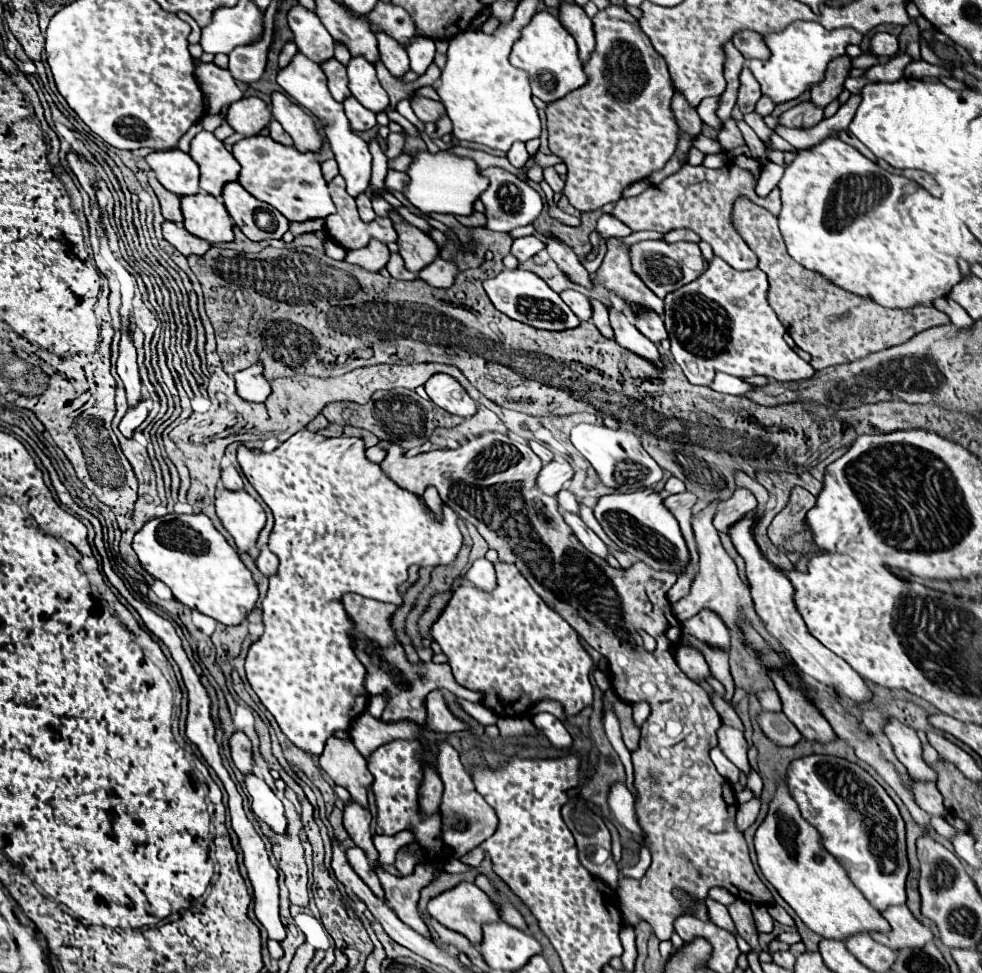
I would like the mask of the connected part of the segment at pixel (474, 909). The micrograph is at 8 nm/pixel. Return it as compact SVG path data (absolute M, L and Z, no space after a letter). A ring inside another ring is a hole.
M461 882L459 886L451 888L451 890L445 890L443 894L431 898L429 904L427 904L427 910L437 922L441 922L443 926L467 936L473 944L479 944L479 932L481 932L483 924L501 922L499 906L473 882Z

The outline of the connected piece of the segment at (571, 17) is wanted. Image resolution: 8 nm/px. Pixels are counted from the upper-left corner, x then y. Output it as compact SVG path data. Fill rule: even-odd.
M563 2L559 8L559 18L561 24L573 34L577 48L579 48L579 60L587 62L589 56L595 50L595 32L593 32L593 22L591 18L583 12L581 6Z

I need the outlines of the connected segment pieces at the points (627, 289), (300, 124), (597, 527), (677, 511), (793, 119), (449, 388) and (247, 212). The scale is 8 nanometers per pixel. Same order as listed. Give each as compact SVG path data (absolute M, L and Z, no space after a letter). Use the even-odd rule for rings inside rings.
M609 238L605 258L597 274L605 280L609 290L613 290L631 306L649 306L651 310L657 310L657 314L663 314L663 300L655 296L633 272L627 244L621 244L617 238Z
M273 92L271 100L273 100L271 102L273 116L285 128L285 132L295 140L295 148L317 152L321 148L321 136L317 134L313 118L299 104L291 102L281 92Z
M580 504L579 514L585 524L587 524L587 526L589 526L589 528L591 528L591 530L593 530L608 547L621 551L621 549L604 533L601 525L597 522L594 516L592 509L584 504Z
M681 492L681 494L671 494L665 498L665 506L671 510L671 514L677 518L679 526L681 526L681 532L685 536L685 542L689 546L689 552L691 552L691 564L689 564L689 570L685 570L685 576L687 578L691 574L691 570L697 570L697 544L695 544L695 536L693 536L693 530L691 530L691 508L695 504L695 496L691 492Z
M807 100L807 102L793 106L785 114L781 114L779 124L791 126L791 128L811 128L811 126L819 124L821 120L823 120L823 108L815 106L811 100Z
M433 374L425 382L425 390L429 398L443 410L469 418L475 414L475 402L471 396L465 392L465 388L449 374Z
M227 182L223 188L223 202L227 212L231 214L231 218L235 220L235 224L241 228L241 232L245 236L249 236L249 240L265 240L265 238L281 238L287 228L289 228L289 220L273 210L275 214L275 222L277 228L273 232L265 232L255 224L255 212L257 210L265 210L265 202L257 200L251 192L247 192L243 186L239 186L239 182Z

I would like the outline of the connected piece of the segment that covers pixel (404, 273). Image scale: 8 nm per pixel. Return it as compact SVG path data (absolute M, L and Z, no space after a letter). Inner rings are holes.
M391 254L391 260L387 264L387 270L393 278L399 278L399 280L413 280L413 272L409 272L405 266L403 266L403 258L401 254Z

